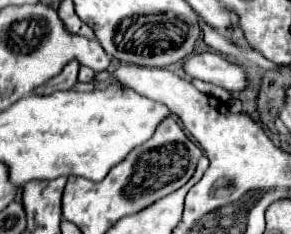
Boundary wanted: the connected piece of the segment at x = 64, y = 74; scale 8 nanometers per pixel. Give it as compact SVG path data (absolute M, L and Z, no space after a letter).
M71 60L71 62L67 62L67 66L63 66L63 70L55 78L45 82L35 92L37 94L51 94L51 92L57 92L57 90L71 90L73 84L77 82L77 72L79 72L79 62Z

